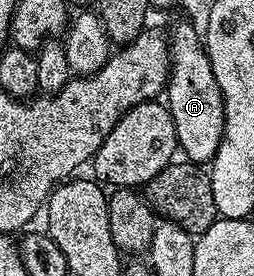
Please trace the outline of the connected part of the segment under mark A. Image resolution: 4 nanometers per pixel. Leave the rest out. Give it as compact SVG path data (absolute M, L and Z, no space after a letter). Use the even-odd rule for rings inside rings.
M178 21L174 30L169 30L171 43L170 80L164 90L164 101L176 123L176 139L185 160L191 163L209 163L224 135L224 95L216 75L212 75L212 63L206 58L200 33L186 21Z

